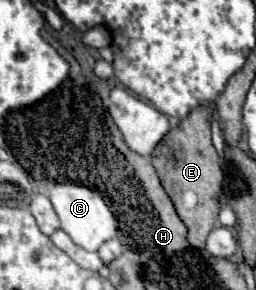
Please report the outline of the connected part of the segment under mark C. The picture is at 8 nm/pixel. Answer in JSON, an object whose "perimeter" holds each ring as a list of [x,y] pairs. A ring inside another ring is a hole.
{"perimeter":[[[55,184],[53,192],[49,194],[49,200],[61,220],[61,228],[69,234],[69,238],[77,246],[85,250],[99,250],[103,242],[117,236],[117,220],[109,210],[109,206],[99,196],[99,192],[77,184]]]}

